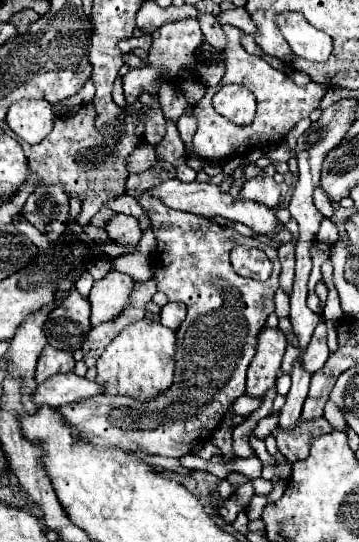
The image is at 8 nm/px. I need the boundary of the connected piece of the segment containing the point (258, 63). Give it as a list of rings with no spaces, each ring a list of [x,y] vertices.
[[[223,26],[223,30],[225,30],[231,46],[225,50],[225,56],[227,56],[225,76],[219,82],[219,86],[223,86],[225,82],[247,86],[257,98],[257,114],[255,114],[253,122],[249,126],[237,126],[235,122],[229,122],[227,118],[219,116],[215,112],[213,104],[211,104],[211,98],[219,90],[219,86],[207,88],[205,96],[195,104],[195,110],[193,110],[193,114],[199,122],[199,128],[193,136],[193,148],[195,148],[195,154],[201,156],[207,162],[221,162],[225,158],[239,156],[245,150],[249,154],[255,148],[273,146],[275,142],[285,138],[285,134],[297,124],[297,120],[307,118],[313,110],[317,110],[321,98],[327,92],[327,86],[321,86],[321,84],[315,84],[315,82],[309,82],[307,86],[297,86],[285,72],[273,70],[263,58],[247,54],[245,48],[239,42],[239,38],[243,36],[241,30],[237,30],[235,26]]]

